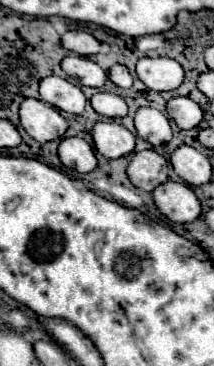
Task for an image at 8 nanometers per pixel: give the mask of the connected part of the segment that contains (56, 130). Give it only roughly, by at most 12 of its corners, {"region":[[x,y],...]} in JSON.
{"region":[[27,98],[23,130],[41,144],[63,138],[67,120],[55,106]]}

